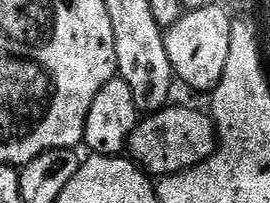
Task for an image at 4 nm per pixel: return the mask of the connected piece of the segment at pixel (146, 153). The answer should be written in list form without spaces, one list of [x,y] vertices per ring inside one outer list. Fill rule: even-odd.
[[[168,104],[161,110],[148,113],[140,117],[139,122],[133,128],[131,138],[127,141],[126,153],[132,162],[148,176],[154,176],[162,180],[171,174],[180,174],[183,170],[192,170],[197,164],[209,160],[217,149],[217,135],[215,132],[215,120],[210,113],[194,110],[191,106],[175,106]]]

